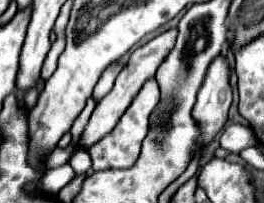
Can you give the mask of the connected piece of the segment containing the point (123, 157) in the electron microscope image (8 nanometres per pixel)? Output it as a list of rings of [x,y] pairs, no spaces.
[[[149,78],[141,90],[137,92],[137,96],[133,98],[131,106],[125,110],[125,114],[121,116],[119,124],[105,136],[101,138],[97,144],[93,144],[89,148],[91,160],[93,160],[93,170],[109,170],[109,168],[131,168],[137,162],[137,152],[141,152],[141,140],[147,134],[147,126],[149,126],[149,114],[153,112],[153,108],[159,102],[159,86],[155,78]]]

